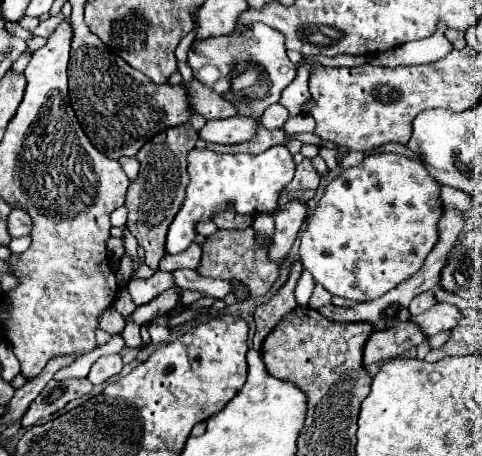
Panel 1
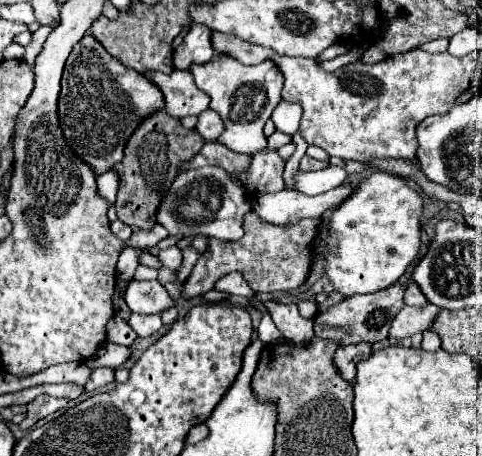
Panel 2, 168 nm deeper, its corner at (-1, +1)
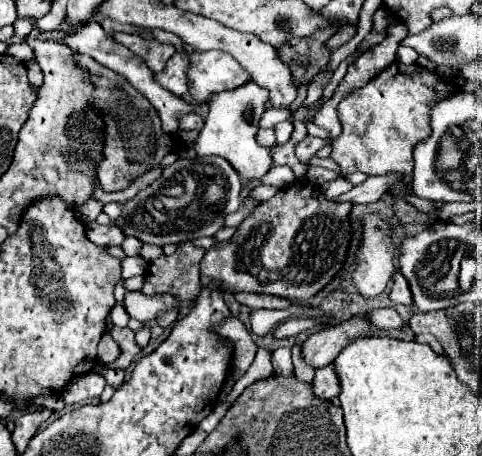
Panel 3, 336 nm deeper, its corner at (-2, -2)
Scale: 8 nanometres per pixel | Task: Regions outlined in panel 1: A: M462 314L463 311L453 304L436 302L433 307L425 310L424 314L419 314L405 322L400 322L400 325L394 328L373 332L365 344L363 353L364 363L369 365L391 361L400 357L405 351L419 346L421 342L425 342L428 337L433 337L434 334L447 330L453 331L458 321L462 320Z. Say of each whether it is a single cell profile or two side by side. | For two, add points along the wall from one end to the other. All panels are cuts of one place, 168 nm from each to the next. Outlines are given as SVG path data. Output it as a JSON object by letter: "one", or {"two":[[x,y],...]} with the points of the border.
{"A":{"two":[[409,319],[419,327],[427,337]]}}

